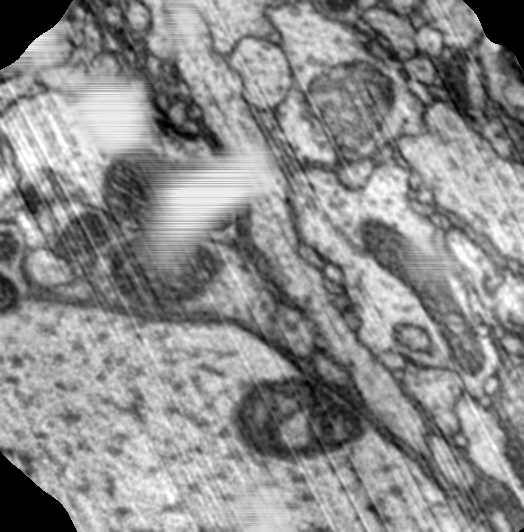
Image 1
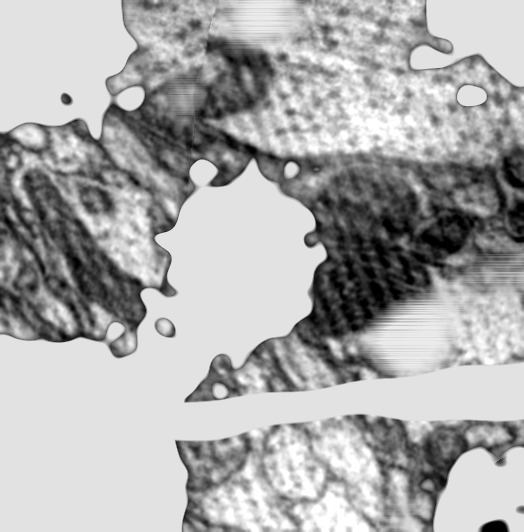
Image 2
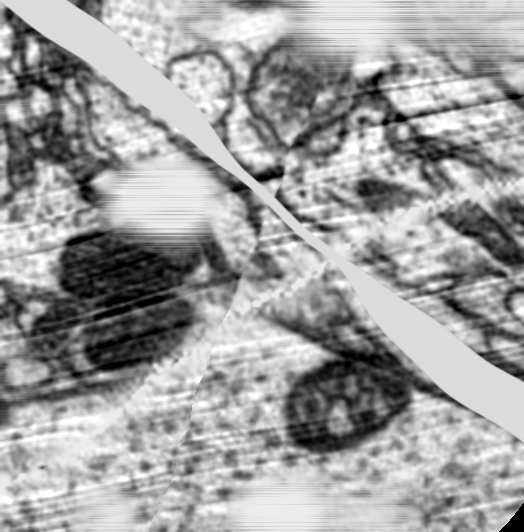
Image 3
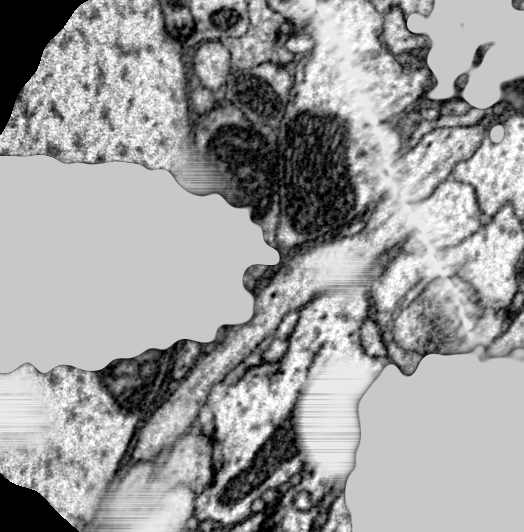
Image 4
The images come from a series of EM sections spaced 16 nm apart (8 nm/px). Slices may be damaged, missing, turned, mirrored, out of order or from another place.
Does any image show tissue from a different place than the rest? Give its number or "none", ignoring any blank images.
none

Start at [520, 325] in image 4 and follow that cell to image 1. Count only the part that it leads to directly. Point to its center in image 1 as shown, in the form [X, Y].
[396, 28]

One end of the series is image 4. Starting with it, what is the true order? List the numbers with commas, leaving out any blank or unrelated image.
4, 3, 2, 1

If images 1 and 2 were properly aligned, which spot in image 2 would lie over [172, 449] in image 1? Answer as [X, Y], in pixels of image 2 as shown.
[330, 36]

